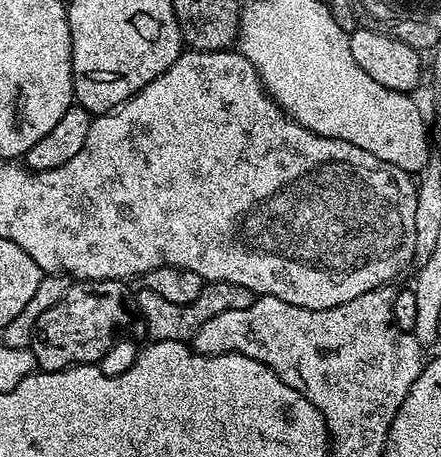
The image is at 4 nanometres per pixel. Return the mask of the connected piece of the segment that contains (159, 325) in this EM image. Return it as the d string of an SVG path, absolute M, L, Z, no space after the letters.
M207 282L204 285L201 296L193 300L193 304L173 304L170 300L164 300L157 296L157 292L149 292L140 289L137 294L137 314L141 319L141 326L147 329L148 339L151 342L187 342L194 339L195 334L213 316L221 316L221 312L241 312L241 308L249 308L255 303L257 295L249 288L241 288L241 284L229 284L228 282Z

